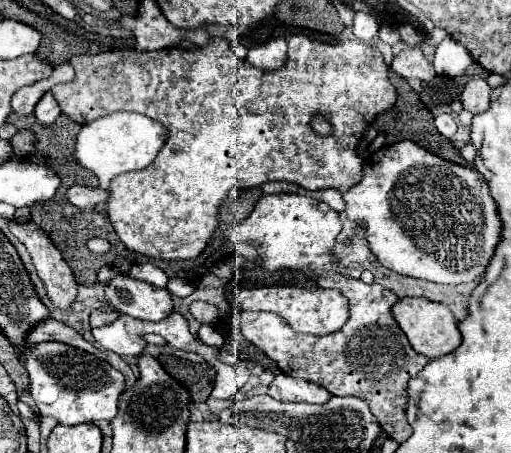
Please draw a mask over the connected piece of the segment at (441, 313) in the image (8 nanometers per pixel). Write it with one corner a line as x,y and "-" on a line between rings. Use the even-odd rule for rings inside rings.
423,297
399,299
393,305
393,315
395,315
399,327
403,329
403,333
407,335
411,347
419,355
425,355
427,359
443,357
443,355
455,351
461,345
461,333
459,333
459,327
457,327
457,319
441,303
435,303
435,301
429,301
429,299
423,299

